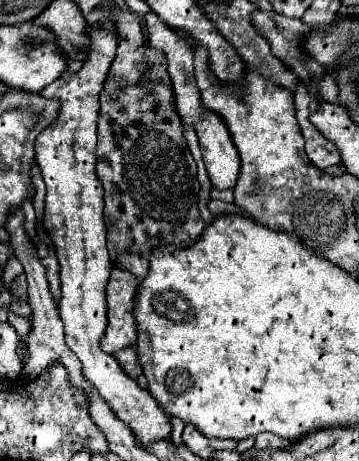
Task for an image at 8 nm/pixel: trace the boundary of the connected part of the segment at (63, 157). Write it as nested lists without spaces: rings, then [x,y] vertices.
[[[106,19],[96,27],[86,27],[90,47],[80,71],[66,71],[44,87],[40,95],[58,99],[60,109],[52,125],[48,125],[34,143],[36,163],[40,165],[46,183],[44,203],[44,227],[54,241],[56,257],[60,263],[60,287],[62,297],[58,301],[60,317],[64,321],[66,345],[80,359],[84,377],[96,385],[100,397],[112,407],[114,415],[126,423],[136,439],[144,445],[152,445],[172,435],[170,415],[156,403],[150,391],[138,387],[130,379],[116,359],[100,351],[98,341],[106,329],[106,283],[112,271],[112,263],[106,251],[106,225],[104,225],[104,203],[102,187],[96,177],[96,121],[100,107],[100,91],[108,77],[112,59],[116,55],[116,25]]]

